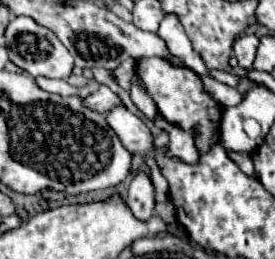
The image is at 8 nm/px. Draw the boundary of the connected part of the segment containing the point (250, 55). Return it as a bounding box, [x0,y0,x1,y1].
[233,34,259,70]

